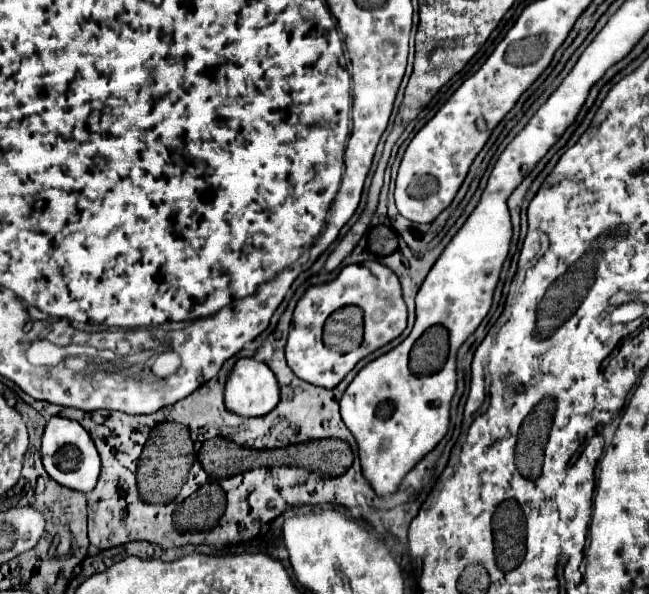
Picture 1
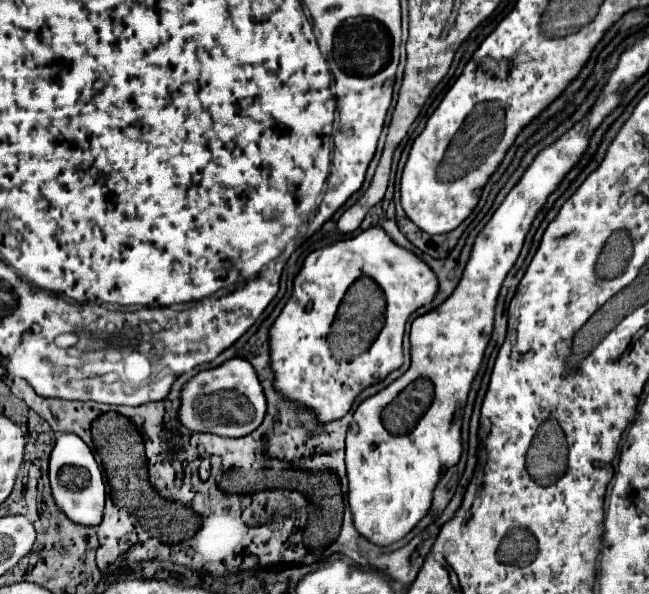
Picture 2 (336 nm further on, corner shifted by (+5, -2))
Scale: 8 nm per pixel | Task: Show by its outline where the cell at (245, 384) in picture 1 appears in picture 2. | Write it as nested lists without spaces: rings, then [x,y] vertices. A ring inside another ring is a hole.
[[[231,358],[217,368],[203,370],[191,378],[181,392],[179,420],[193,432],[211,432],[217,436],[247,436],[263,422],[267,400],[251,364],[243,358]]]

